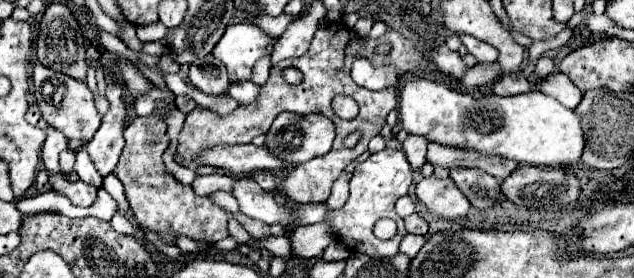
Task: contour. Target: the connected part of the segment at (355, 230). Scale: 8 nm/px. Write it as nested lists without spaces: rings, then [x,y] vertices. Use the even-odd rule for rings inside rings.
[[[384,148],[382,152],[372,154],[366,162],[358,164],[352,176],[352,188],[350,188],[350,198],[340,210],[330,210],[326,204],[292,204],[292,228],[298,226],[308,226],[308,224],[318,224],[318,222],[330,222],[336,238],[344,242],[352,252],[368,254],[368,256],[396,256],[398,254],[398,244],[402,236],[406,234],[404,220],[396,214],[394,204],[400,196],[408,194],[408,188],[414,180],[414,172],[404,156],[402,150],[390,150]],[[380,218],[392,218],[398,222],[398,232],[390,240],[378,240],[372,232],[376,220]]]

